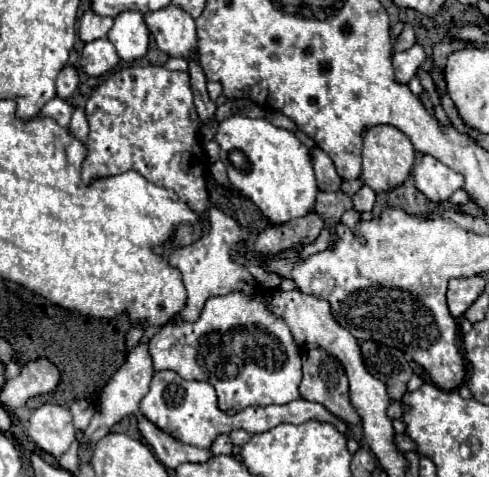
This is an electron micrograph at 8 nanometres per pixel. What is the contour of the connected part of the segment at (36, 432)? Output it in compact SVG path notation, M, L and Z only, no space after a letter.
M44 404L36 408L28 420L28 436L44 452L60 458L76 438L70 410L58 404Z

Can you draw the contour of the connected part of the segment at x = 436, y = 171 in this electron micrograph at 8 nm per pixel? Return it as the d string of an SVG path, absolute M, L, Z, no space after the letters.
M422 156L420 168L414 168L414 186L430 200L430 202L444 202L456 190L464 186L464 178L452 172L434 156Z

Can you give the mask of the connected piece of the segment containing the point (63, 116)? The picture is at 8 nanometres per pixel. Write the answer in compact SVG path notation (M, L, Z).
M54 98L40 110L38 116L40 118L52 118L58 126L68 126L68 122L72 118L72 112L74 112L74 108L66 100Z

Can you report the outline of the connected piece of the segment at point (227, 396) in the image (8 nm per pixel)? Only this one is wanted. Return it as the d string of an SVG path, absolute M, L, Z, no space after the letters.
M226 294L210 298L196 322L176 322L166 324L158 334L150 338L150 352L156 370L172 370L184 380L204 380L210 382L218 394L220 410L244 410L248 406L270 406L270 404L288 404L300 398L298 386L302 380L300 350L296 348L292 334L284 320L272 316L264 308L258 296L248 298L244 294Z

